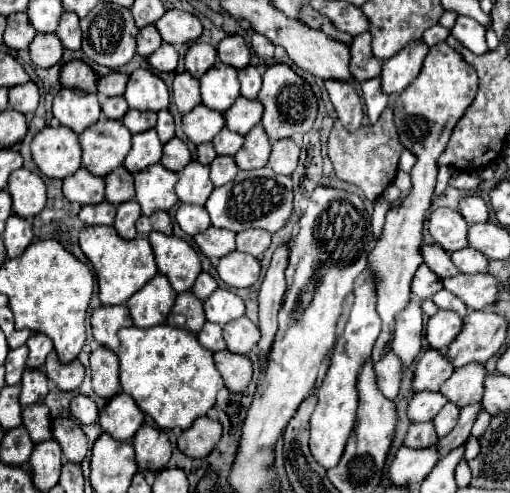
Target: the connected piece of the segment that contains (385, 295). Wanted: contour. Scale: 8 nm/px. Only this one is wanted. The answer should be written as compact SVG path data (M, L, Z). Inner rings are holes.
M445 42L435 44L429 48L429 54L425 56L423 68L419 76L395 98L395 126L399 132L401 144L415 154L417 162L411 170L411 190L401 200L401 206L397 210L391 208L385 218L385 228L381 238L375 244L375 250L369 254L371 270L379 278L377 286L377 312L383 322L381 334L373 346L373 362L379 362L383 354L389 348L393 326L395 326L395 314L407 306L411 298L411 278L419 264L423 264L423 256L419 254L421 246L421 230L425 214L431 206L431 196L437 180L437 158L445 150L449 136L457 124L457 120L463 116L463 112L471 106L473 98L477 94L477 74L451 46Z

